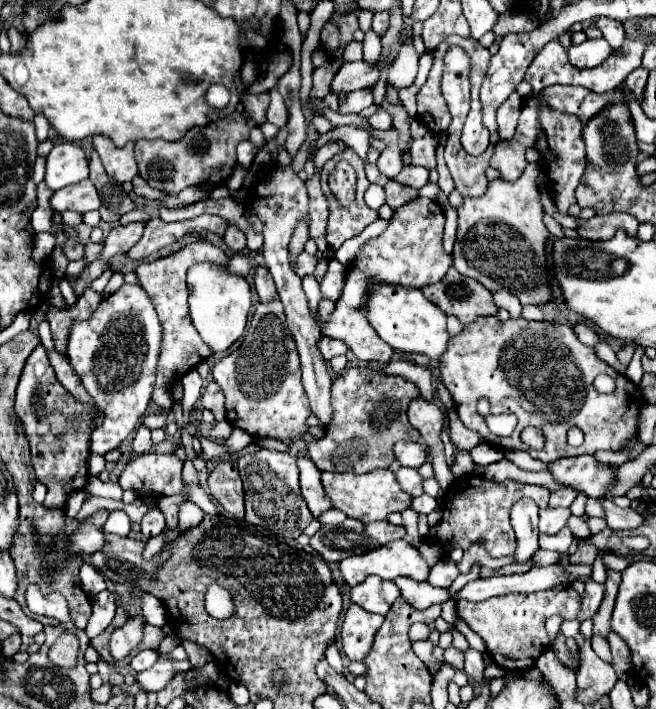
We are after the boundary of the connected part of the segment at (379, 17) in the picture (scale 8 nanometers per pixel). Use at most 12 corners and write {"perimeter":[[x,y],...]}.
{"perimeter":[[388,12],[374,14],[372,30],[380,36],[386,34],[390,22]]}

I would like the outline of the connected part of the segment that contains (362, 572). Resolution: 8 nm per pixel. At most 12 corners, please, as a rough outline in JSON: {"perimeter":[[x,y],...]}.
{"perimeter":[[408,540],[348,556],[340,572],[350,586],[376,574],[424,582],[428,562]]}

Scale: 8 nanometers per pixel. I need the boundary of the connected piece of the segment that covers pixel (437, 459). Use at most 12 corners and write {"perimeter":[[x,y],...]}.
{"perimeter":[[416,398],[410,424],[428,446],[434,478],[450,484],[454,476],[440,440],[444,412]]}

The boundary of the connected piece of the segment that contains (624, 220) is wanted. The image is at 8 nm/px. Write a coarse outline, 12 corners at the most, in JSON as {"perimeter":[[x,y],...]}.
{"perimeter":[[624,212],[578,220],[586,240],[610,240],[618,230],[638,232],[638,220]]}

